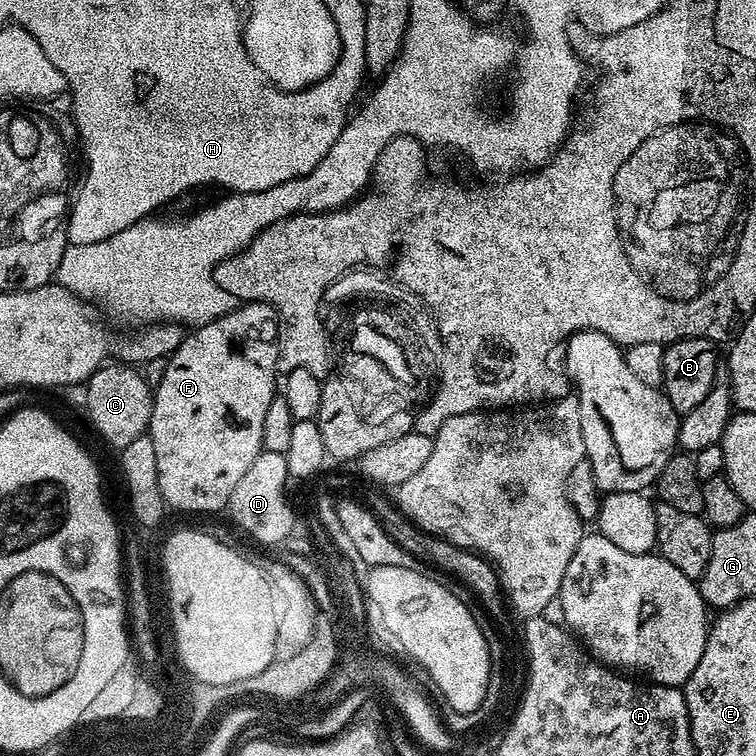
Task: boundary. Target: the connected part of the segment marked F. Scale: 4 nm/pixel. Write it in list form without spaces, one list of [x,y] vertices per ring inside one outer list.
[[[244,302],[222,318],[210,320],[207,324],[201,324],[195,330],[189,331],[182,343],[172,351],[172,355],[167,357],[166,374],[162,374],[162,382],[154,390],[152,397],[152,413],[146,434],[154,442],[154,458],[158,458],[158,486],[164,495],[164,503],[169,509],[181,508],[184,512],[216,512],[220,508],[221,511],[234,494],[234,486],[238,486],[242,474],[250,470],[250,462],[258,458],[258,454],[262,451],[262,425],[266,419],[266,410],[278,395],[276,360],[280,357],[281,339],[282,329],[275,310],[269,304]]]

